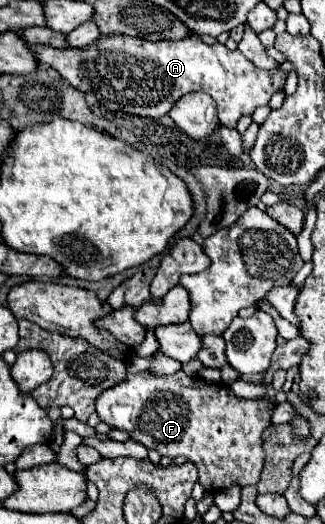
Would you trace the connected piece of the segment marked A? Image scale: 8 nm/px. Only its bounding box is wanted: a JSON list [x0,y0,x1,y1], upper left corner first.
[28,34,288,128]

